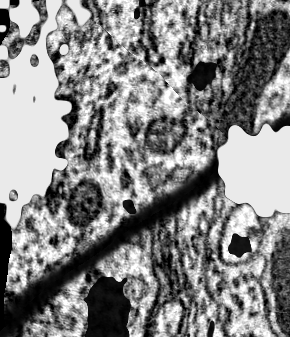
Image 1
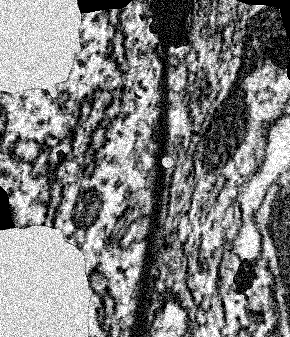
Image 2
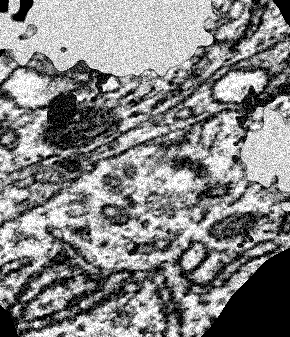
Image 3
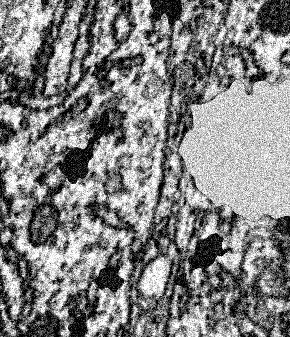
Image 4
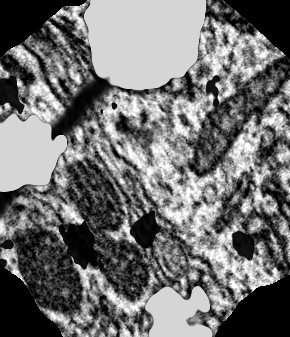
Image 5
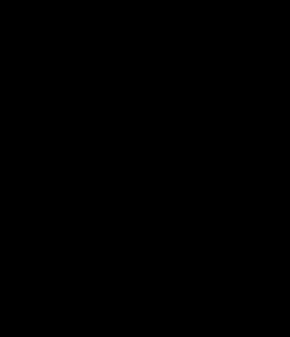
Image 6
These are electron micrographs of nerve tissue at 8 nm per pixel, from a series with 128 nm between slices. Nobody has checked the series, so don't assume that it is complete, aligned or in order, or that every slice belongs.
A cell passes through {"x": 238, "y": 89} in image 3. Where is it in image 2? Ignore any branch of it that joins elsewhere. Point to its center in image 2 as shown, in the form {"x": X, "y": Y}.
{"x": 171, "y": 323}

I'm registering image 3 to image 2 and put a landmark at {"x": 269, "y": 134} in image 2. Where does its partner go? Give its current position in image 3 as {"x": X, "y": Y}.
{"x": 40, "y": 93}

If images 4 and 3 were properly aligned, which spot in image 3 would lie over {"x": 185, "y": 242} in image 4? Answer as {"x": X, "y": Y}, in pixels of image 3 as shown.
{"x": 183, "y": 94}

